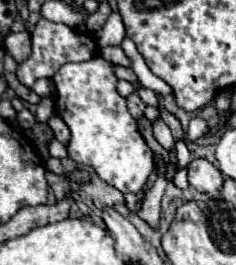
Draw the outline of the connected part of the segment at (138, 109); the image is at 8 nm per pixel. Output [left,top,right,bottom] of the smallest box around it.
[126,85,146,119]

